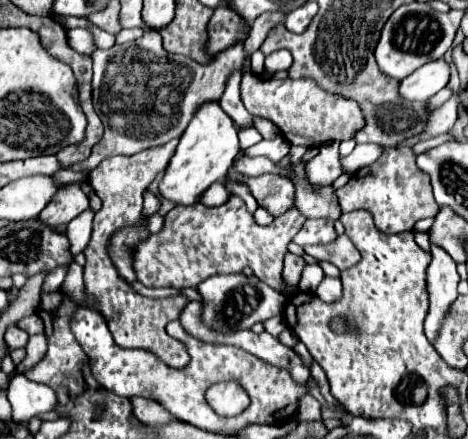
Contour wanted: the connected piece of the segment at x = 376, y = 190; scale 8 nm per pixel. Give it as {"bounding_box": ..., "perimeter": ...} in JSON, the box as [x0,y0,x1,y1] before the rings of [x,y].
{"bounding_box":[336,149,438,233],"perimeter":[[[386,149],[378,161],[362,171],[356,171],[352,179],[336,193],[344,213],[368,209],[374,217],[374,223],[384,233],[410,231],[416,221],[434,217],[434,213],[438,213],[438,203],[432,197],[430,177],[416,167],[416,157],[410,149]]]}

